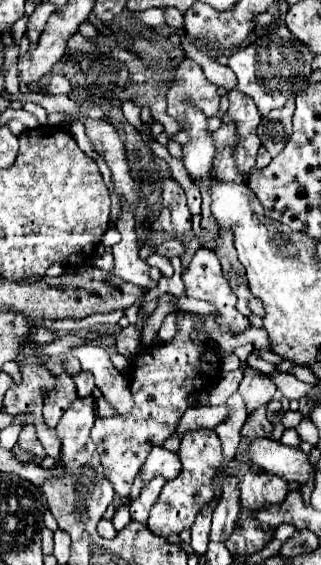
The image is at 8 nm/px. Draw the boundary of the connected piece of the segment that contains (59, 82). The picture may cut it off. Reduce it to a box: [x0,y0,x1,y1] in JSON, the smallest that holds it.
[45,74,71,94]

